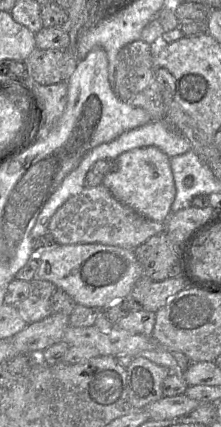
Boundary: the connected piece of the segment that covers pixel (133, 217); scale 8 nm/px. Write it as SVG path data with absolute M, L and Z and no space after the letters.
M104 185L84 188L81 193L69 198L52 216L49 222L49 233L57 244L91 244L117 246L129 250L135 250L149 238L165 231L165 224L149 220L127 205L119 202Z

